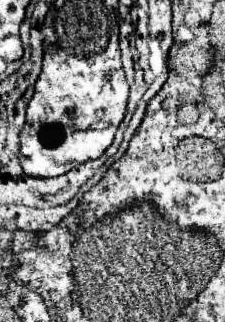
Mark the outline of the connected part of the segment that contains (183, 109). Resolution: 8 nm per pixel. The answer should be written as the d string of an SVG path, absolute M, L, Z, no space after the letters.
M183 104L178 110L178 121L184 125L189 125L197 121L199 112L193 104Z

